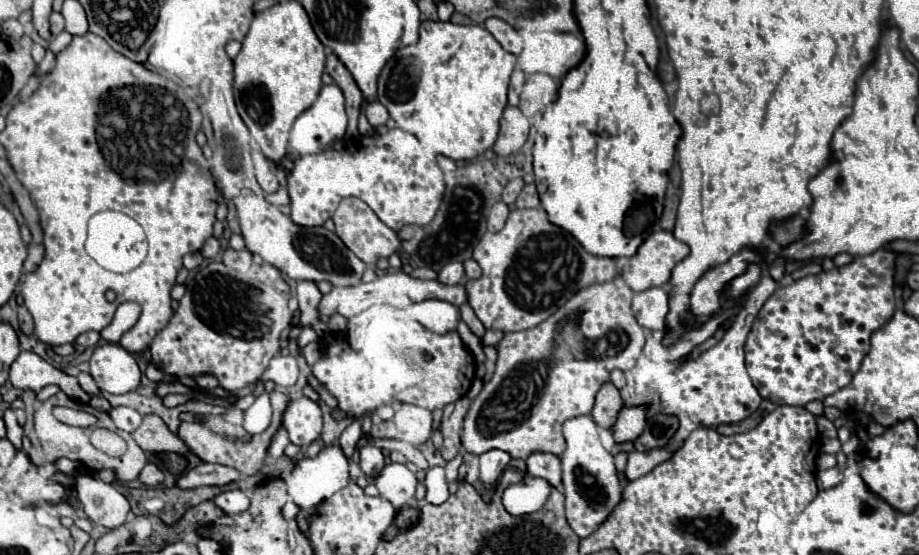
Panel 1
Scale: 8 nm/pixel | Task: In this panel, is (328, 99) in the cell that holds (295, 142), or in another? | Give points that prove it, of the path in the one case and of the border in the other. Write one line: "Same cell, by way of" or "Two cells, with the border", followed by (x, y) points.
Same cell, by way of (314, 121)

